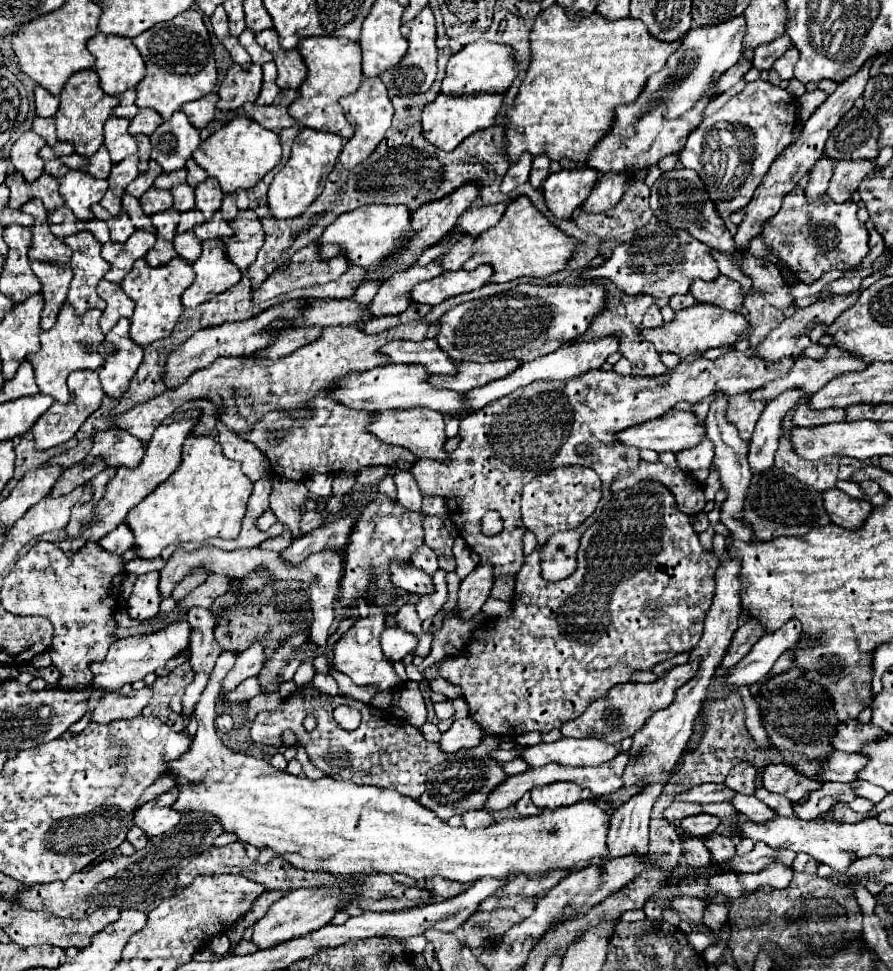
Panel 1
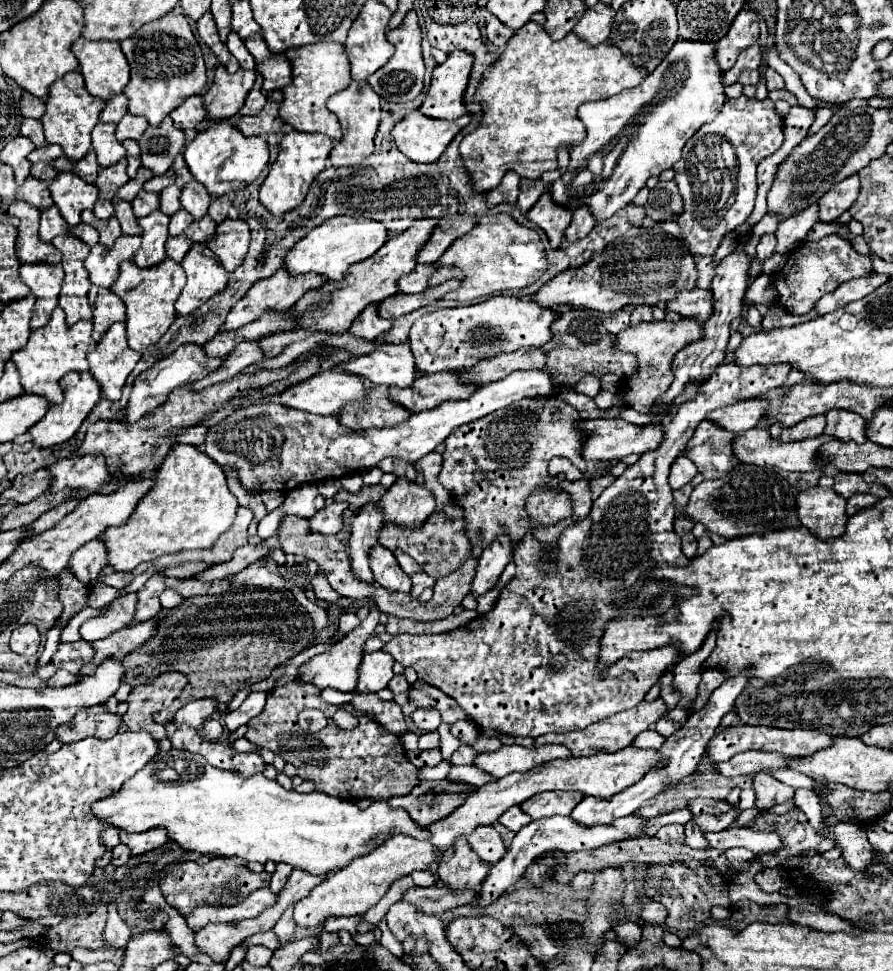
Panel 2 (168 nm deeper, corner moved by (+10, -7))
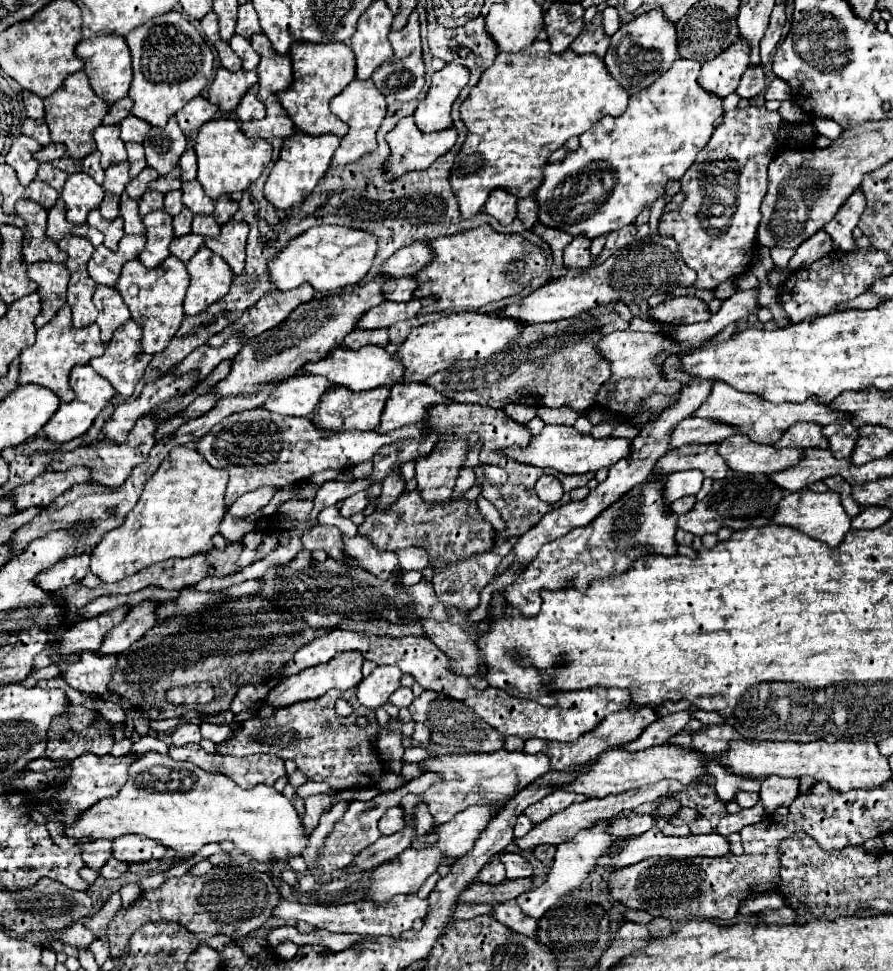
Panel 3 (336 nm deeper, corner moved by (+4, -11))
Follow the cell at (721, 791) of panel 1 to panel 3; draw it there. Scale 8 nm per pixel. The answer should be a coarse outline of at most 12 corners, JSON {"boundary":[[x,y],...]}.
{"boundary":[[626,811],[612,821],[614,837],[634,837],[654,827],[652,817]]}

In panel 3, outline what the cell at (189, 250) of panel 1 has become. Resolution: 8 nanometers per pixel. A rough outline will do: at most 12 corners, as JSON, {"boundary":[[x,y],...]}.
{"boundary":[[188,233],[170,243],[170,253],[190,261],[202,247],[200,235]]}

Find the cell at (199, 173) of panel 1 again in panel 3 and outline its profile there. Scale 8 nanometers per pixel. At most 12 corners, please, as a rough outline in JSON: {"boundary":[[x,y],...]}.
{"boundary":[[186,149],[180,157],[182,181],[196,179],[194,149]]}

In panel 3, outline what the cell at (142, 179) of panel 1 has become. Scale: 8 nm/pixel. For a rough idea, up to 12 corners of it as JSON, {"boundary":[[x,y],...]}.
{"boundary":[[146,167],[128,183],[130,199],[142,197],[150,181],[158,177],[152,167]]}

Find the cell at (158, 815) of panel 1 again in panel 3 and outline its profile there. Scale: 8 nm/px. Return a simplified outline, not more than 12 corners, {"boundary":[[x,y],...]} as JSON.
{"boundary":[[142,835],[114,839],[120,861],[140,863],[166,857],[168,847]]}

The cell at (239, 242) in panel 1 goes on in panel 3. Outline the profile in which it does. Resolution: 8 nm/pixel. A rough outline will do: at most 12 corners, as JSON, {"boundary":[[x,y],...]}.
{"boundary":[[230,219],[206,247],[234,271],[244,271],[248,223]]}

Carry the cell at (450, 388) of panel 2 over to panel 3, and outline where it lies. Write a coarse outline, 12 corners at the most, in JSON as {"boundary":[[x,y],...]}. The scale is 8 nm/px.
{"boundary":[[396,383],[378,431],[426,419],[448,403],[426,383]]}

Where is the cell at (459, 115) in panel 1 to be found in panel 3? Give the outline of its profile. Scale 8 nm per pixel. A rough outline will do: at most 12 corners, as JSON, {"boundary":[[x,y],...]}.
{"boundary":[[414,117],[388,135],[388,177],[428,169],[456,143],[454,127],[422,133]]}

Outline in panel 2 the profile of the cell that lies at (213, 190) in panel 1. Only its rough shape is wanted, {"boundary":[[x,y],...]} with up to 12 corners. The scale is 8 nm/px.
{"boundary":[[198,181],[182,187],[180,203],[194,217],[208,213],[210,195]]}

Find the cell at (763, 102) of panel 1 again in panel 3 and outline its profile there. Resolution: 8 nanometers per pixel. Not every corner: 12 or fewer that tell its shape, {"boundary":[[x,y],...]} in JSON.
{"boundary":[[724,113],[662,215],[694,287],[748,269],[780,113]]}

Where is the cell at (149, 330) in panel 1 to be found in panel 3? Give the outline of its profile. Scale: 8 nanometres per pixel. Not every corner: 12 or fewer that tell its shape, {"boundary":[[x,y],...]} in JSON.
{"boundary":[[172,255],[122,267],[116,291],[142,327],[148,355],[184,319],[188,271]]}

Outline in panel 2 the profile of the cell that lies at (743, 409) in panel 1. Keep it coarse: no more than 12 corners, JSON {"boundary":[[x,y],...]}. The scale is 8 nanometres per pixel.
{"boundary":[[702,421],[684,455],[704,479],[734,467],[732,433]]}

